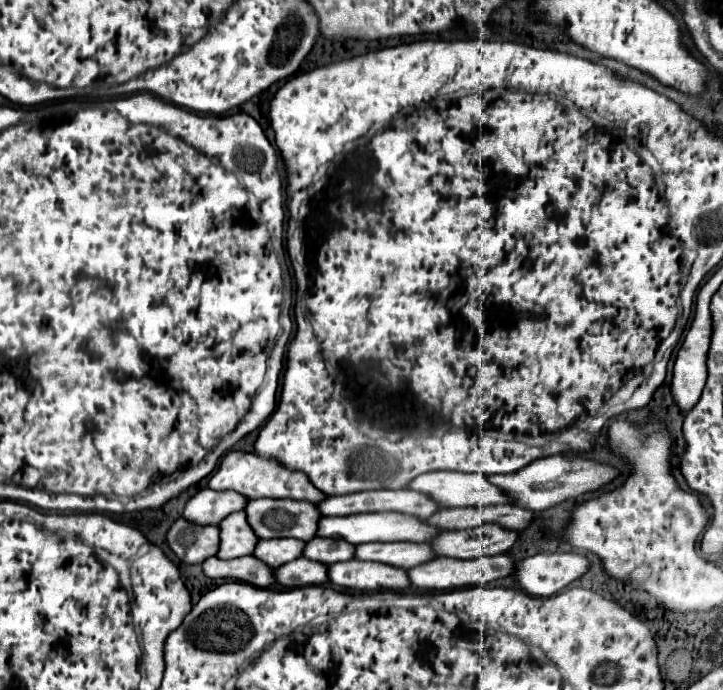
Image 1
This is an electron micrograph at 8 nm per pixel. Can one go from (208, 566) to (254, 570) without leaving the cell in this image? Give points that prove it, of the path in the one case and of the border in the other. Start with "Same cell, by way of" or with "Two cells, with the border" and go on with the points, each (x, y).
Same cell, by way of (231, 571)

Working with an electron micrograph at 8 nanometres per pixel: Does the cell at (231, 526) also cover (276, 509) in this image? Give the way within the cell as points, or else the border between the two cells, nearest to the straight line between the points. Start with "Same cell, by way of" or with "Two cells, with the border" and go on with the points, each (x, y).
Two cells, with the border (244, 511), (244, 515), (246, 515), (247, 522), (250, 524), (250, 527), (252, 528), (254, 535), (260, 539)

